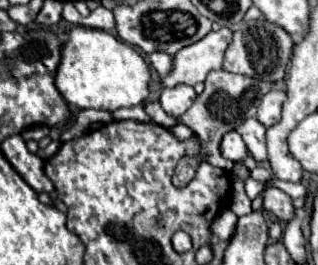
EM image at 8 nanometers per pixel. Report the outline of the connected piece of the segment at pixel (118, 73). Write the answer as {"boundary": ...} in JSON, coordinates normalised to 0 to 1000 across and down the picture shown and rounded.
{"boundary":[[[226,102],[189,185],[189,245],[170,321],[201,381],[245,411],[365,419],[377,404],[440,396],[465,366],[472,260],[453,223],[390,155],[340,117],[283,102]]]}

